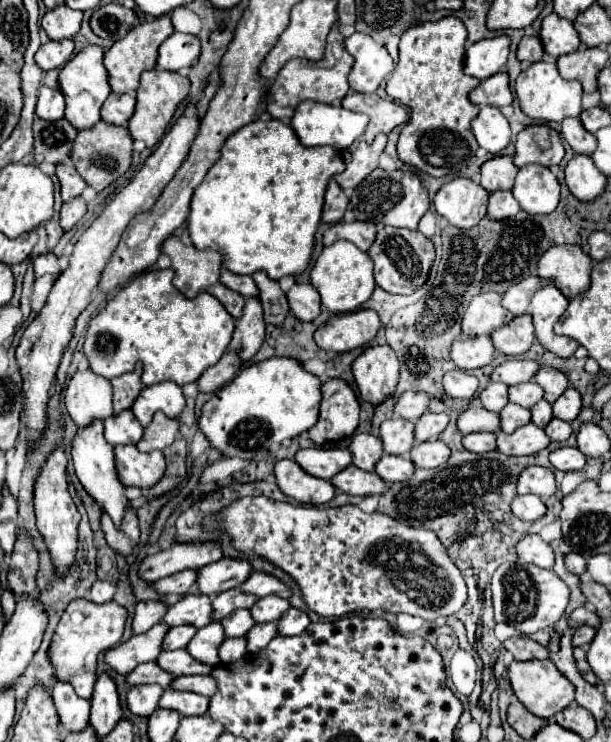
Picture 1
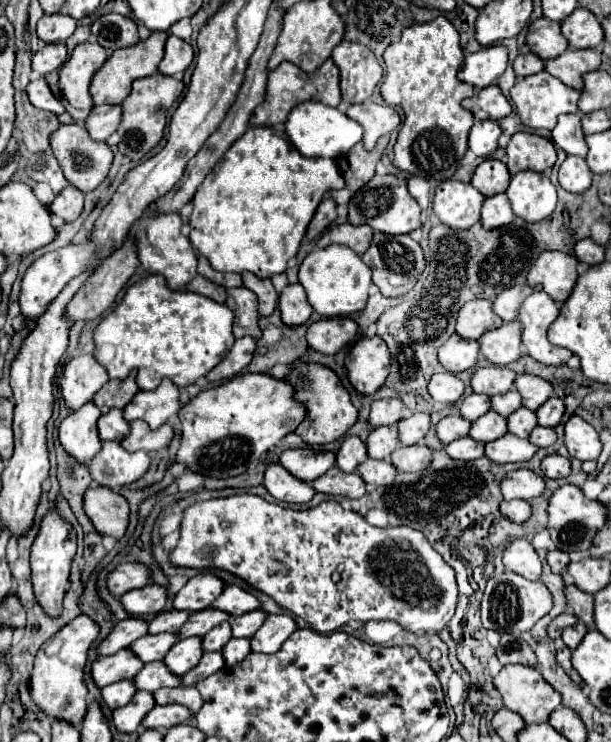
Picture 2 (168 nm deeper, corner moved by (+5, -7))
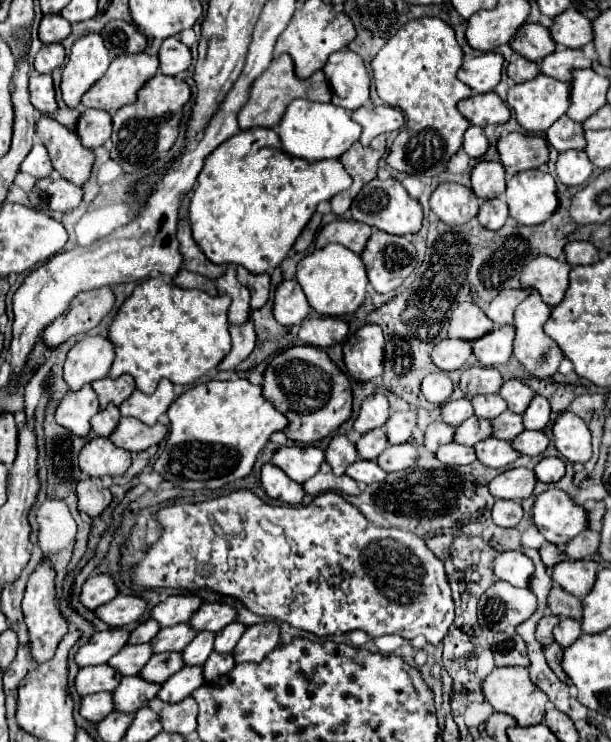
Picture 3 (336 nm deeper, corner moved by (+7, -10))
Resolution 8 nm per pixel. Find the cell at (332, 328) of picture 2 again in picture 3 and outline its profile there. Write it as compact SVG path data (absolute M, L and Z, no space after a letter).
M306 318L300 326L300 340L316 348L328 348L334 342L342 342L348 334L348 324L340 318Z

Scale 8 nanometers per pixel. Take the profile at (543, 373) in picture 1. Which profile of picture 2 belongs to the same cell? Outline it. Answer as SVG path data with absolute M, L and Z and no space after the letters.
M518 375L514 387L522 395L522 405L532 411L536 411L544 401L548 401L554 395L552 385L536 375Z

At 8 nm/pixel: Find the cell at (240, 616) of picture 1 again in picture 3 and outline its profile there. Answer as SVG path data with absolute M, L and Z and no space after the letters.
M200 632L188 648L182 650L182 660L186 666L202 666L204 660L210 656L214 646L214 634L212 632Z

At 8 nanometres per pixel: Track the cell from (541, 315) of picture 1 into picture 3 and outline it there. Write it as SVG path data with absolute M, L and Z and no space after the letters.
M532 292L514 312L514 328L516 328L516 338L514 338L514 350L512 354L516 356L516 360L524 366L524 370L534 376L534 378L550 378L558 366L560 360L564 358L562 350L558 348L558 344L548 338L542 330L542 326L546 324L546 320L550 318L550 306L544 304L544 300L540 298L538 292Z

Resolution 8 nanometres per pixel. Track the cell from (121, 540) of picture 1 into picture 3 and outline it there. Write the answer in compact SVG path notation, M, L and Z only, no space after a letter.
M84 478L76 484L78 494L78 510L86 512L88 516L100 516L102 510L110 504L112 494L100 482L100 478Z

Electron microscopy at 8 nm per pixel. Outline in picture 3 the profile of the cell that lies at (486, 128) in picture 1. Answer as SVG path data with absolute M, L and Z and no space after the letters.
M472 124L464 134L462 148L470 158L482 158L488 150L488 138L484 136L484 130L480 126Z

